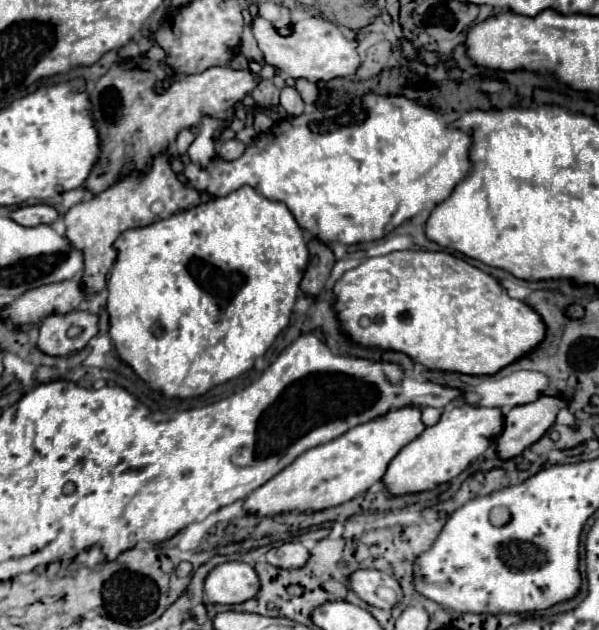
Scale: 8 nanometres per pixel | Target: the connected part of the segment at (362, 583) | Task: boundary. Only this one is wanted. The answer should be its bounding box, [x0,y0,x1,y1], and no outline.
[348,569,402,609]

